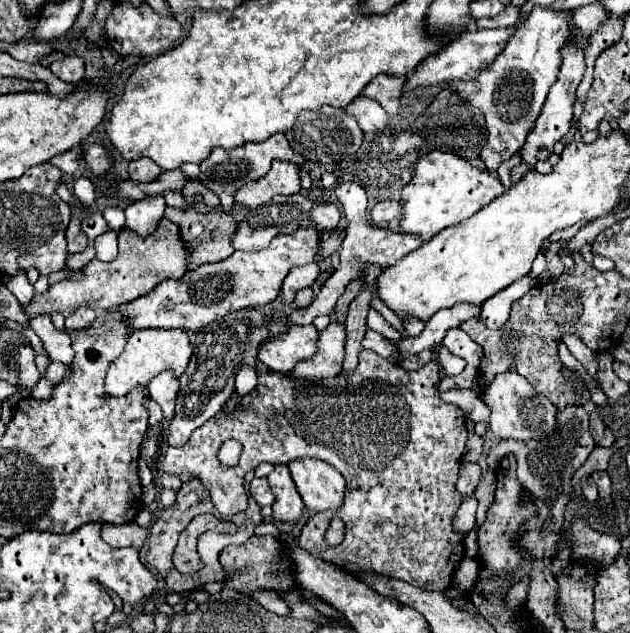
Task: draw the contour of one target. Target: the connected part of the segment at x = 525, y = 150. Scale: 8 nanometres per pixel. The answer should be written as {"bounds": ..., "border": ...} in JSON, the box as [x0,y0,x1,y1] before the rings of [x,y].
{"bounds":[521,26,585,166],"border":[[[571,26],[571,42],[567,42],[569,46],[565,46],[561,50],[561,68],[559,68],[559,78],[557,82],[551,86],[549,96],[545,100],[543,112],[537,118],[535,130],[527,136],[525,146],[521,148],[521,158],[523,162],[527,162],[529,166],[535,166],[539,160],[547,160],[549,158],[549,150],[553,150],[553,144],[559,142],[569,130],[571,130],[571,118],[573,118],[573,102],[575,102],[575,90],[583,78],[583,70],[585,70],[585,60],[583,60],[583,48],[575,46],[575,34],[577,34],[577,26]]]}

